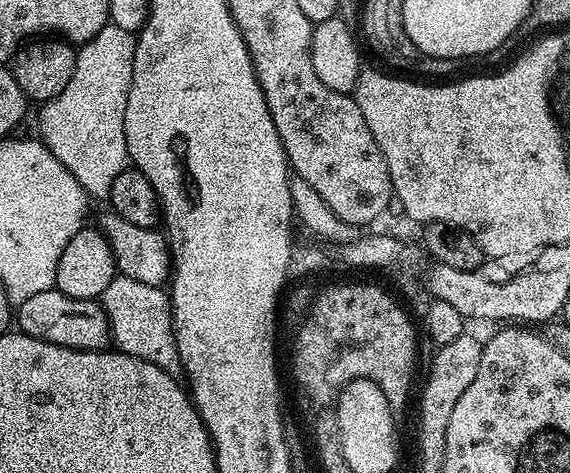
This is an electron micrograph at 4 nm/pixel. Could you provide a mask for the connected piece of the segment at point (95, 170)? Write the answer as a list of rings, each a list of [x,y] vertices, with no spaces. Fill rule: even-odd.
[[[109,22],[100,29],[97,36],[78,48],[75,71],[71,80],[59,95],[42,104],[39,119],[41,140],[49,150],[79,180],[86,193],[92,198],[108,198],[111,185],[130,164],[124,134],[123,118],[127,109],[127,96],[130,95],[131,75],[134,74],[136,36]]]

